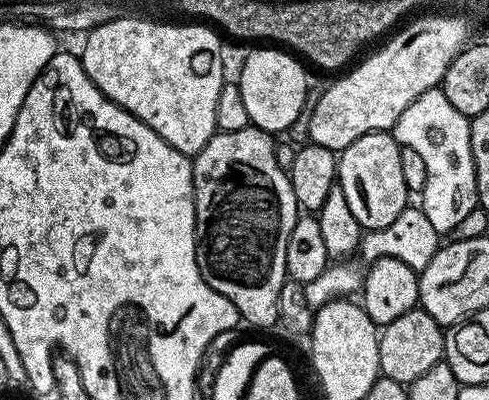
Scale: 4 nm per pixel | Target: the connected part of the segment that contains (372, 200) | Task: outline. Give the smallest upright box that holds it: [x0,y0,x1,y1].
[336,132,408,231]

